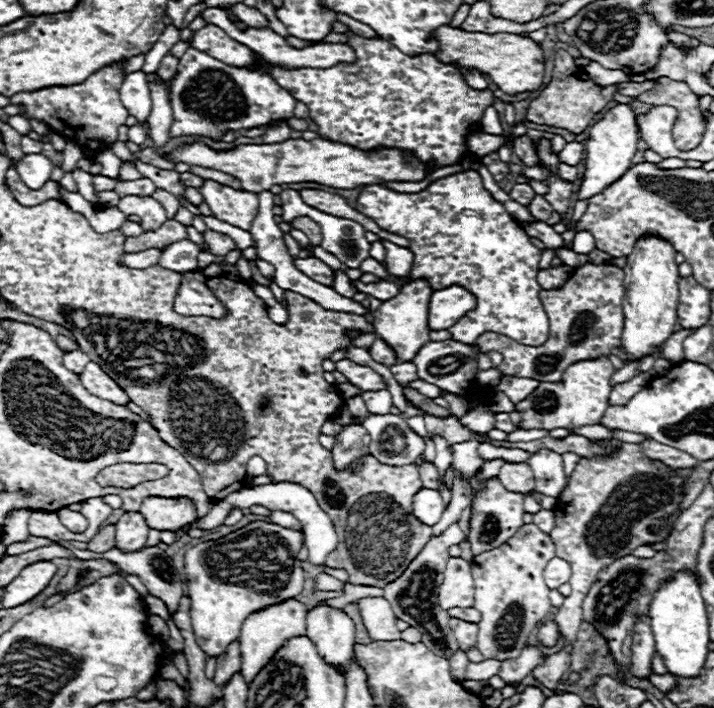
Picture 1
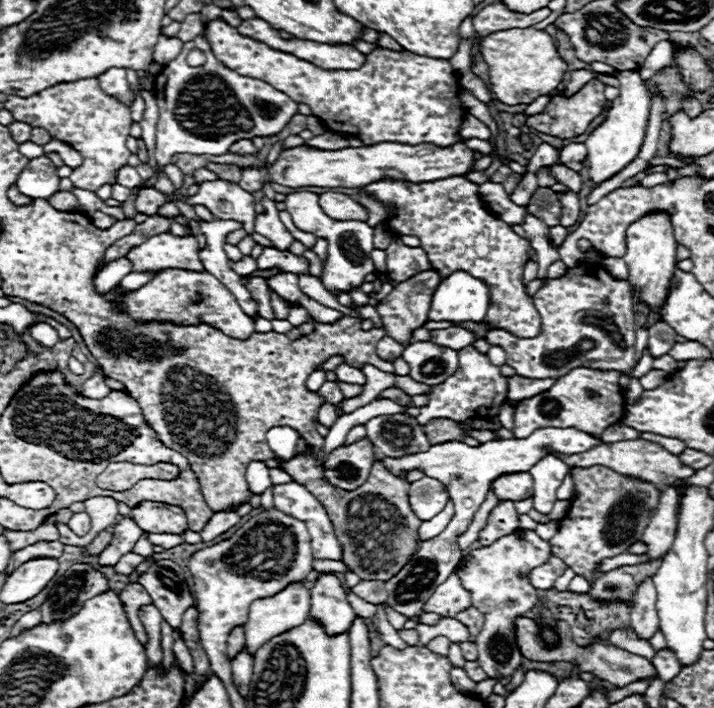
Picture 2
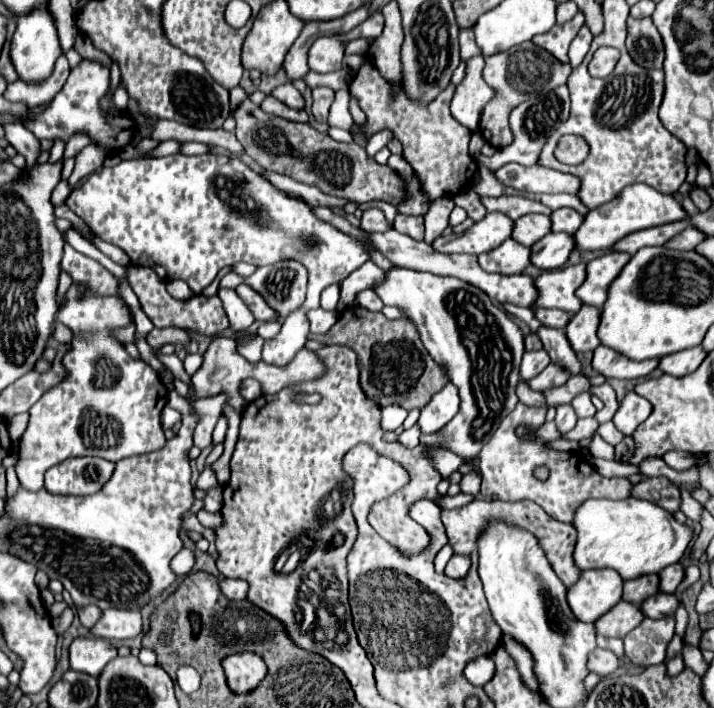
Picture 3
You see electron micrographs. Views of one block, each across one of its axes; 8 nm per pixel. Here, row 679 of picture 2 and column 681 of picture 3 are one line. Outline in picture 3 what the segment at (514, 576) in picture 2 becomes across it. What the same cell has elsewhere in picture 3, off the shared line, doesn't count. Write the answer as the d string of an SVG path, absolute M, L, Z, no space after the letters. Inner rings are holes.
M664 476L642 478L642 482L638 482L634 486L634 498L646 498L648 502L652 502L672 514L680 510L680 502L682 502L680 488Z

